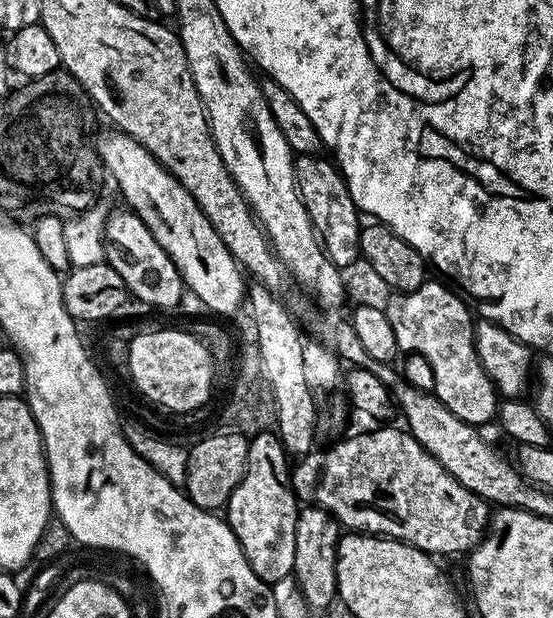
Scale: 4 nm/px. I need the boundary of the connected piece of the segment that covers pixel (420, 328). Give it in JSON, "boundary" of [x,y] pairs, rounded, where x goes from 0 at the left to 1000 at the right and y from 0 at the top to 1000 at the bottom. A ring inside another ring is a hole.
{"boundary":[[[772,456],[752,469],[723,472],[707,481],[705,487],[696,487],[694,497],[702,521],[709,521],[709,540],[716,544],[722,571],[750,570],[774,579],[774,592],[781,592],[781,605],[788,612],[783,636],[796,644],[796,650],[803,650],[803,657],[810,657],[810,663],[817,663],[817,670],[825,670],[825,676],[859,689],[873,689],[872,686],[882,684],[884,680],[888,684],[901,672],[904,636],[882,612],[875,592],[868,592],[868,579],[857,565],[859,519],[850,518],[854,505],[843,487],[814,471],[799,456]]]}

